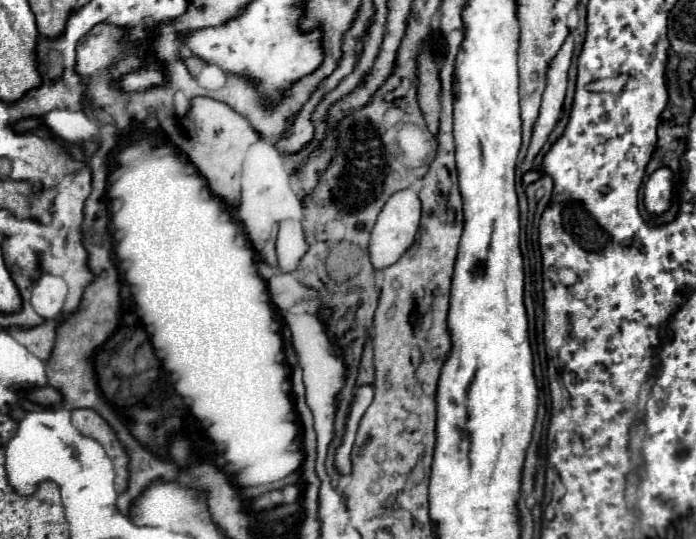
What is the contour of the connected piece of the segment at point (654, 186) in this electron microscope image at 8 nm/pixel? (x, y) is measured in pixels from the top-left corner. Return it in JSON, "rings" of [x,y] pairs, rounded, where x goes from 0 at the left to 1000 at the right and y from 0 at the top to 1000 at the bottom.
{"rings":[[[948,310],[943,321],[934,325],[925,354],[925,377],[934,395],[951,395],[963,384],[968,354],[968,325],[963,314]]]}

